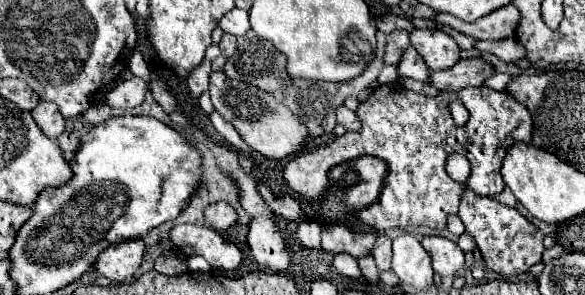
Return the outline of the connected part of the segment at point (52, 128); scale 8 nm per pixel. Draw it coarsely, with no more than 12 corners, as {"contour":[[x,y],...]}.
{"contour":[[41,101],[31,111],[39,129],[57,139],[65,119],[51,101]]}

